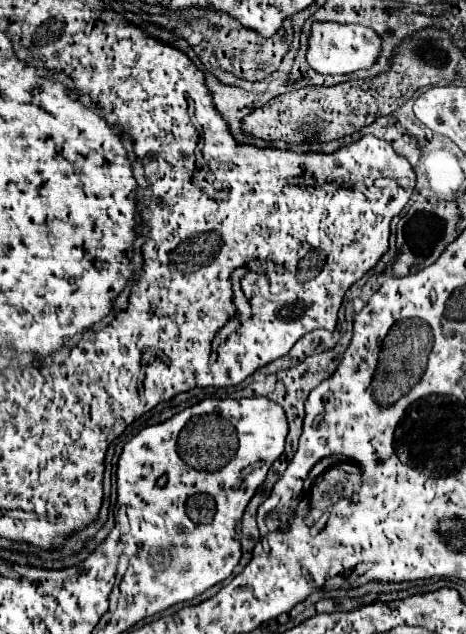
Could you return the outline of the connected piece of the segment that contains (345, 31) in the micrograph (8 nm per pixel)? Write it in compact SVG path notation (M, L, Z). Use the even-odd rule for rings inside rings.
M315 21L311 25L307 63L317 73L325 75L345 75L357 69L369 69L381 51L381 39L375 31L361 25L341 25L333 21Z

